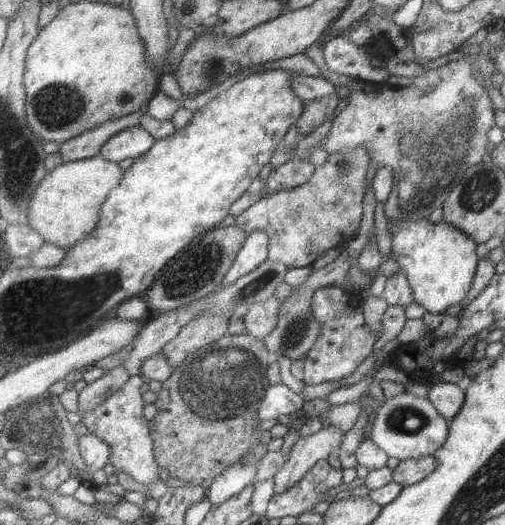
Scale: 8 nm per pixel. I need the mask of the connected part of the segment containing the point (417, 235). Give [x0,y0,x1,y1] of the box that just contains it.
[388,218,479,314]

